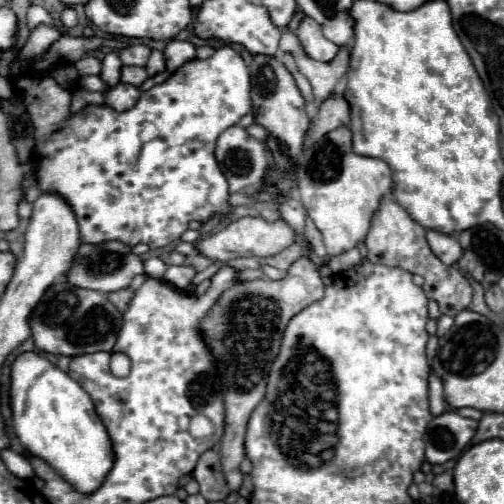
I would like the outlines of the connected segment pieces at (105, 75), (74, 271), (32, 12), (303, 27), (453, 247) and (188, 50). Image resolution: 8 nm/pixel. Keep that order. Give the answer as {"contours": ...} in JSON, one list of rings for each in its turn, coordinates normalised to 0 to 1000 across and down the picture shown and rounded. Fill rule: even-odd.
{"contours":[[[[210,105],[206,121],[202,121],[198,157],[214,169],[230,169],[230,165],[238,165],[238,141],[242,141],[242,121],[238,121],[234,105]]],[[[159,482],[159,490],[147,506],[147,522],[143,522],[131,554],[147,569],[222,581],[222,577],[254,569],[262,550],[274,546],[274,542],[286,542],[282,514],[262,502],[258,486],[250,486],[250,482],[198,482],[198,486]]],[[[60,10],[56,18],[56,54],[67,58],[75,50],[95,50],[95,54],[107,54],[111,42],[103,38],[103,30],[87,18],[87,14],[75,14],[75,10]]],[[[603,34],[603,42],[591,54],[591,81],[603,93],[611,113],[639,121],[639,125],[659,121],[675,97],[671,89],[655,85],[639,69],[639,54],[631,54],[631,46],[623,46],[623,38],[611,38],[611,34]]],[[[849,458],[849,486],[861,498],[861,506],[885,526],[901,526],[917,510],[917,490],[901,466]]],[[[341,77],[329,89],[329,97],[325,97],[329,137],[337,145],[345,145],[357,129],[365,129],[377,117],[385,117],[385,109],[389,109],[389,93],[377,81],[349,81],[349,77]]]]}

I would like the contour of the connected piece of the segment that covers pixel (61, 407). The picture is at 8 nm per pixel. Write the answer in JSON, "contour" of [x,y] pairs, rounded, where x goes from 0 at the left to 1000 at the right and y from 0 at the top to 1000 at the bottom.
{"contour":[[[44,700],[20,736],[24,839],[44,883],[91,915],[147,974],[187,978],[226,923],[226,887],[179,784],[127,736],[75,700]]]}

